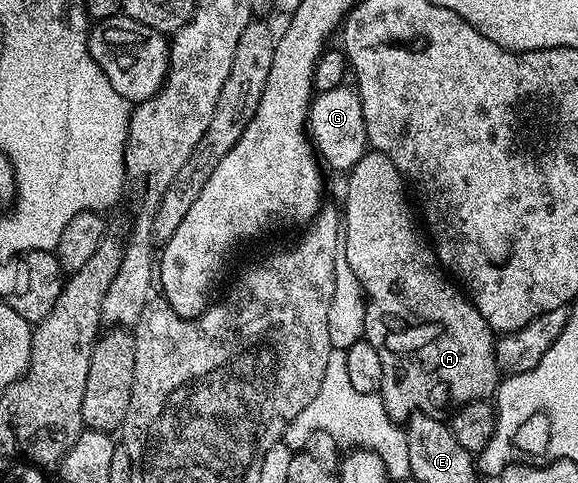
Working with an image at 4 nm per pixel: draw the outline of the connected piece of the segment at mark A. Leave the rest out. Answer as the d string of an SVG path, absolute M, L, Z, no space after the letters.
M368 151L363 154L359 162L352 167L346 174L347 177L347 198L341 204L341 244L344 247L345 257L349 261L349 266L353 269L353 274L363 285L363 291L366 294L367 314L365 315L364 334L365 340L375 348L377 356L381 358L381 387L378 395L383 398L385 411L392 421L396 423L406 422L411 414L421 411L423 413L434 414L435 409L447 409L454 411L461 405L468 405L474 401L481 401L490 398L498 389L501 380L501 370L499 364L495 361L495 342L496 334L485 323L485 319L477 311L477 307L467 296L466 292L448 274L442 265L439 264L439 258L435 256L435 250L429 244L428 238L421 232L417 224L417 217L411 214L411 205L407 202L407 197L403 194L405 190L405 178L399 172L399 168L384 153L378 151Z

